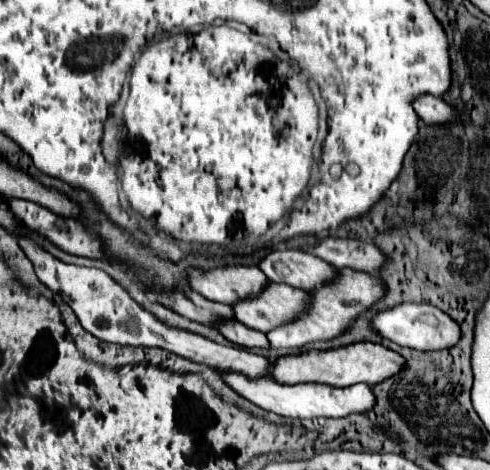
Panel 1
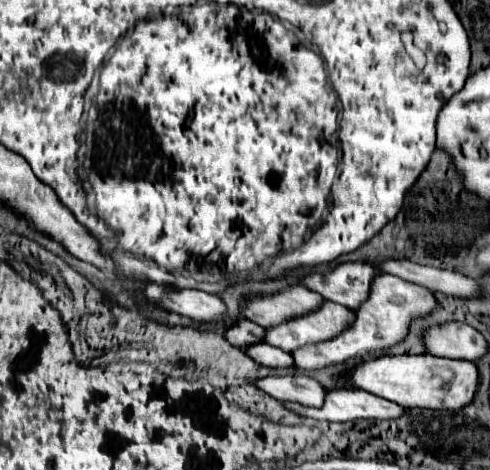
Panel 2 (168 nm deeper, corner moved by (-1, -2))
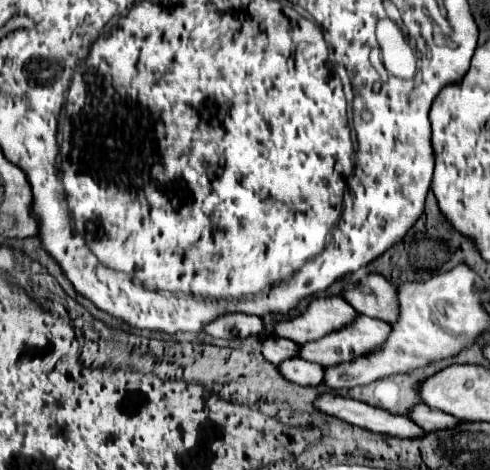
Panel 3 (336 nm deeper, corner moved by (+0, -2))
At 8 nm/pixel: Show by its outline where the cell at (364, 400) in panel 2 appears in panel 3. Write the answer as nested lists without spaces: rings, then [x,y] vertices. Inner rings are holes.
[[[425,404],[415,406],[411,410],[409,418],[413,418],[427,432],[433,432],[433,430],[451,430],[451,428],[457,428],[457,426],[463,424],[463,420],[457,420],[457,416],[445,414],[443,410],[437,410],[437,408],[429,408]]]

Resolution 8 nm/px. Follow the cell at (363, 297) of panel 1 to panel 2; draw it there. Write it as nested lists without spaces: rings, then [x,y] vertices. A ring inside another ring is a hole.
[[[378,274],[374,276],[374,282],[370,284],[370,294],[358,310],[354,310],[354,322],[344,330],[344,334],[338,334],[338,338],[330,338],[326,342],[314,342],[314,346],[308,346],[308,352],[294,350],[294,366],[296,368],[324,368],[328,364],[340,364],[346,362],[348,358],[360,356],[370,350],[386,348],[402,340],[408,332],[410,320],[414,316],[422,316],[430,310],[436,308],[436,300],[432,292],[424,286],[404,282],[398,276],[392,274]]]

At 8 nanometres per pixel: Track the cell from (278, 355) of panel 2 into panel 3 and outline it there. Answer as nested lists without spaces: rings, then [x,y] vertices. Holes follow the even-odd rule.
[[[303,358],[285,360],[277,368],[285,378],[289,378],[295,384],[301,384],[301,386],[321,386],[323,384],[323,376],[325,376],[323,366],[305,362]]]

